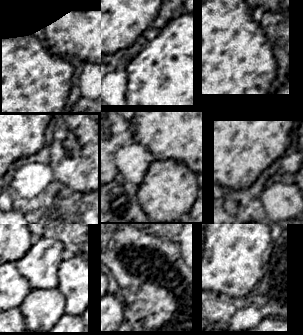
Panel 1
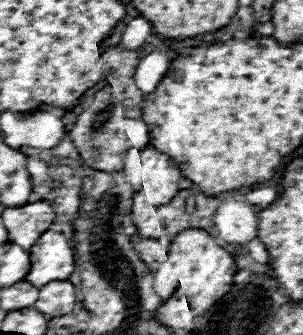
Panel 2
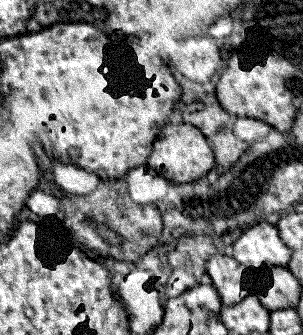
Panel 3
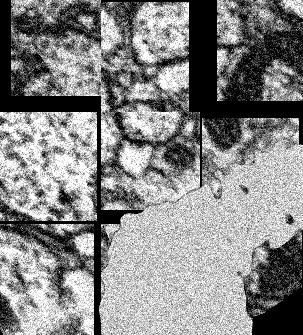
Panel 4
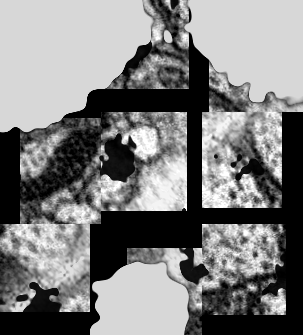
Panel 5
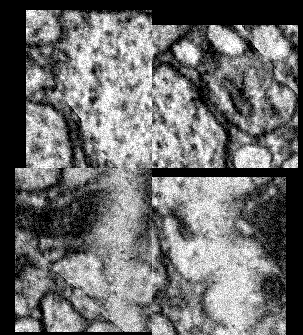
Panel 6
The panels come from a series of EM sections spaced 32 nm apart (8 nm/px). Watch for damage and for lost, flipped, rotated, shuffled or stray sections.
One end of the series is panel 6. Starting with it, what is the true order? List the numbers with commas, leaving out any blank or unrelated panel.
6, 3, 2, 5, 1, 4

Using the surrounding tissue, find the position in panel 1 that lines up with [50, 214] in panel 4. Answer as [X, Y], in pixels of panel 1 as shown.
[152, 60]

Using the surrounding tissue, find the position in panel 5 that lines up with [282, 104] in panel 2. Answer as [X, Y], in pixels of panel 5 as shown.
[226, 260]

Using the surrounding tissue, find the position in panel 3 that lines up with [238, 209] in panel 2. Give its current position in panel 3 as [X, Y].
[187, 58]

